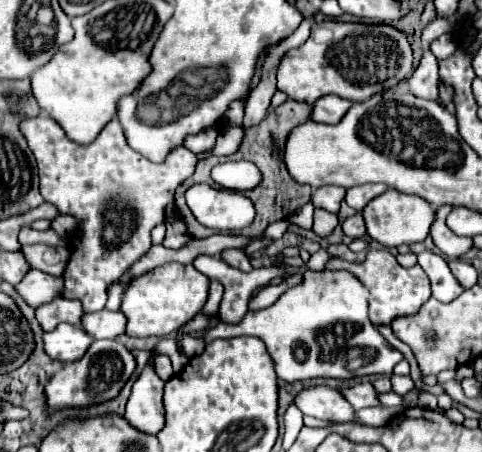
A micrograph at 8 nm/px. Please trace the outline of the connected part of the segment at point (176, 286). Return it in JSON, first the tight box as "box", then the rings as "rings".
{"box":[120,263,210,337],"rings":[[[168,263],[144,277],[136,277],[128,289],[124,289],[120,311],[126,315],[128,337],[166,337],[190,321],[206,303],[210,279],[202,275],[194,265]]]}

